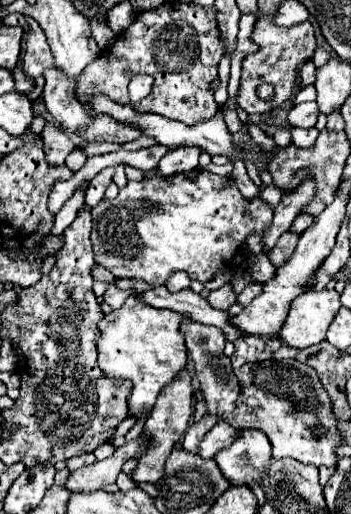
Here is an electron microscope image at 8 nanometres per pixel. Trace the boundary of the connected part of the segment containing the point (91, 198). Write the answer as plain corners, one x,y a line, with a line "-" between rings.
108,167
108,169
104,169
102,173
98,173
98,175
90,181
90,185
88,185
88,189
86,189
86,203
88,203
90,207
92,207
94,203
100,203
100,201
102,201
104,191
106,191
108,183
110,183
112,177
114,177
114,169
116,169
116,167

